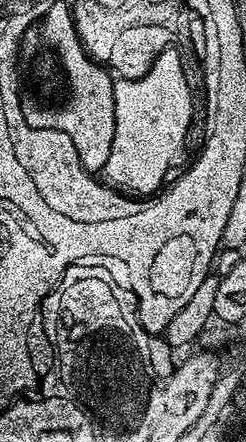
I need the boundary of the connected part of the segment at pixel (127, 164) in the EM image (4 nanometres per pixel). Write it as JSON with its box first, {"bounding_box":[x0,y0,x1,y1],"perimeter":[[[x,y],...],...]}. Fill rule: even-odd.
{"bounding_box":[105,44,196,190],"perimeter":[[[171,44],[156,56],[154,74],[150,78],[133,77],[126,82],[114,85],[115,135],[108,155],[110,175],[105,178],[114,184],[134,186],[134,190],[150,190],[166,162],[178,157],[179,151],[187,145],[186,138],[191,129],[186,127],[186,110],[196,110],[195,99],[186,102],[186,93],[192,90],[182,71],[182,58],[178,55],[177,45]]]}

